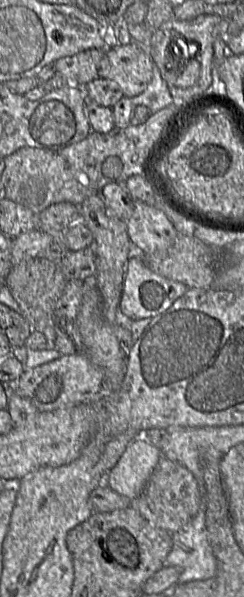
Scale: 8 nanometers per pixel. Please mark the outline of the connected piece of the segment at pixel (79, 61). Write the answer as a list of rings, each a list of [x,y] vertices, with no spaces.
[[[89,49],[73,56],[63,57],[55,61],[56,72],[63,75],[69,82],[83,87],[98,78],[100,62],[105,50]]]

